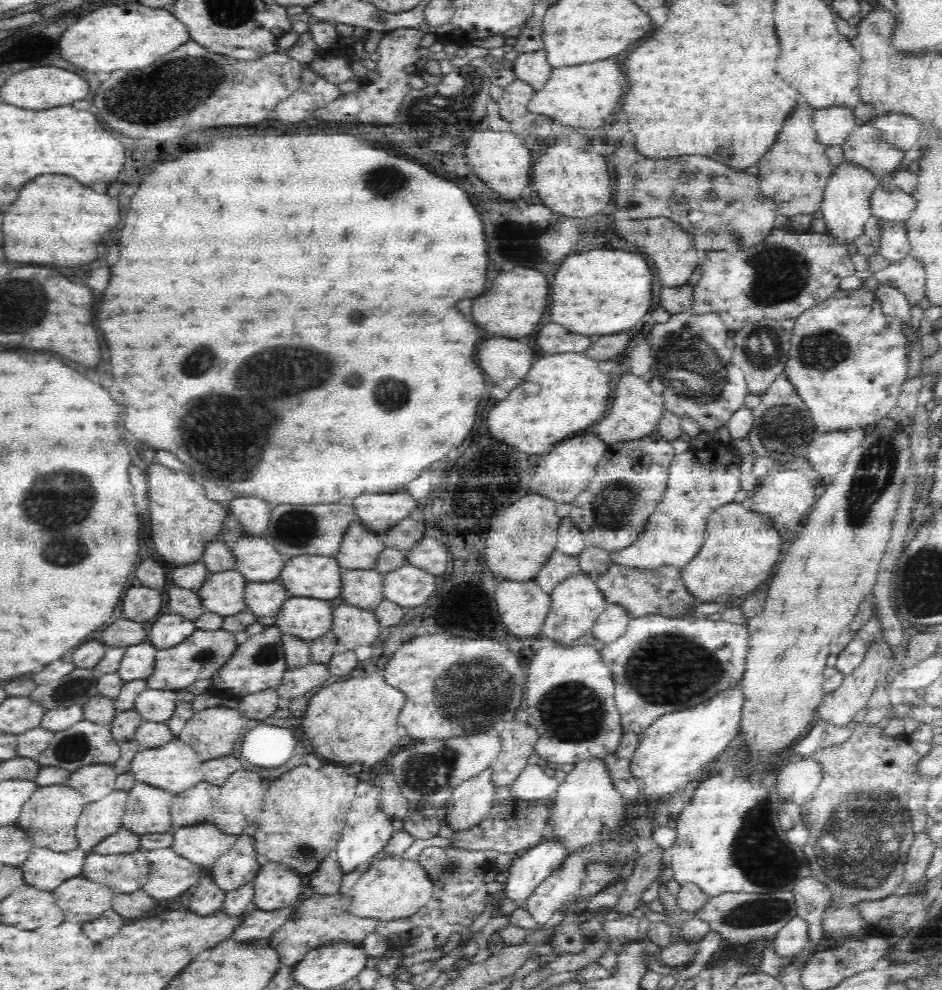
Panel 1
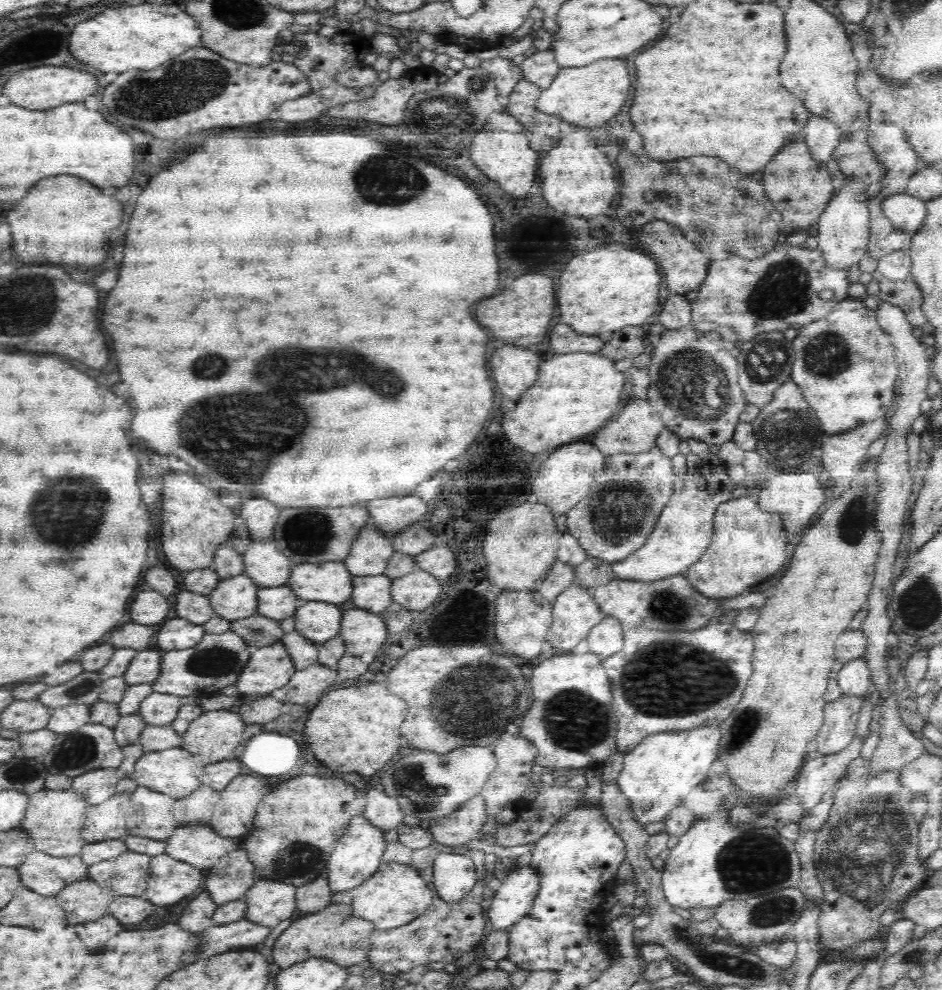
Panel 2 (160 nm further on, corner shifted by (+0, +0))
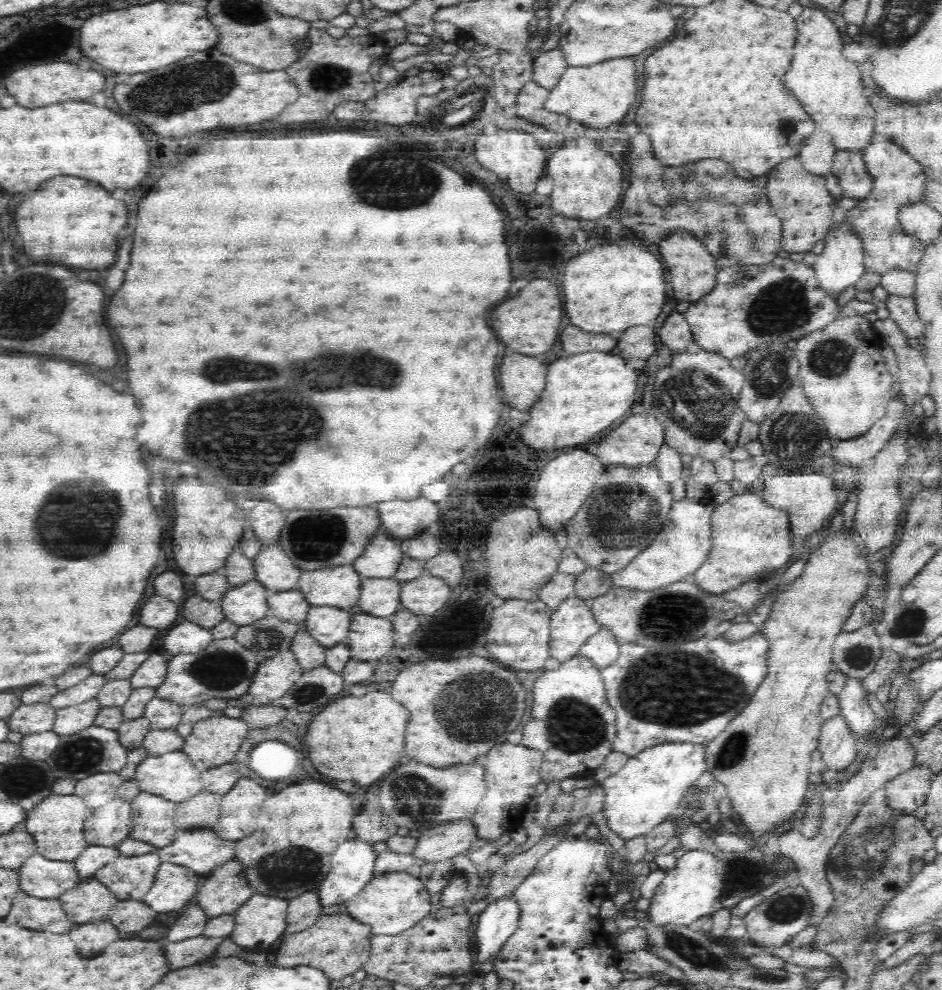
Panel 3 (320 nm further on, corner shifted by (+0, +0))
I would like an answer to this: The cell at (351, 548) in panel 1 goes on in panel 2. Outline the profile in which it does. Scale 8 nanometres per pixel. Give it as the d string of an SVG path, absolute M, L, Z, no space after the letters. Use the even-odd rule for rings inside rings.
M369 517L364 528L360 528L348 546L348 554L342 562L351 575L382 574L386 560L393 551L391 534L386 535L378 530L374 520Z

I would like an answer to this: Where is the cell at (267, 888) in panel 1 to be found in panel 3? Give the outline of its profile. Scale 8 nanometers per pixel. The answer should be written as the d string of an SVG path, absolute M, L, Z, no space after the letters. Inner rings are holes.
M261 892L237 910L232 940L257 951L268 948L285 932L290 900Z

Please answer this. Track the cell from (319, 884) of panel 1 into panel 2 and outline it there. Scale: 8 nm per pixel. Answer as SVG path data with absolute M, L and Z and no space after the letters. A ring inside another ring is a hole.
M322 874L319 878L297 888L296 903L297 909L302 913L316 913L331 904L334 892L331 889L330 881Z

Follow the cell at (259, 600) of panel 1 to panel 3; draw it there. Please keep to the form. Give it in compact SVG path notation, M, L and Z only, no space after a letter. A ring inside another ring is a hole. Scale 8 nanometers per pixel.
M296 587L280 592L269 592L266 604L271 616L295 623L303 622L311 606Z

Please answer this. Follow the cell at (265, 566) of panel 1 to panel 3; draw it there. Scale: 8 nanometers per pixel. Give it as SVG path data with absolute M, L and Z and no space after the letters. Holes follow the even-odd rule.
M278 543L262 545L251 561L254 579L267 588L268 592L296 587L296 580L302 570L288 558Z

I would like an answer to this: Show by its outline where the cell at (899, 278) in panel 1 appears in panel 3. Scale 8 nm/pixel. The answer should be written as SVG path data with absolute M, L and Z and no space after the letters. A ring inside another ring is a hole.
M888 292L885 304L889 315L897 320L899 327L910 337L917 338L924 332L923 320L918 316L915 295L892 294Z

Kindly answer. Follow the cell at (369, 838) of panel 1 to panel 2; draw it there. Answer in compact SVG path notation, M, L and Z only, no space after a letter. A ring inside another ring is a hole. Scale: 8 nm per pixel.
M363 812L355 813L351 817L350 826L347 826L344 835L336 842L336 847L331 853L330 862L325 872L334 893L352 890L356 885L377 872L389 844L384 838L384 833L384 829L374 826Z

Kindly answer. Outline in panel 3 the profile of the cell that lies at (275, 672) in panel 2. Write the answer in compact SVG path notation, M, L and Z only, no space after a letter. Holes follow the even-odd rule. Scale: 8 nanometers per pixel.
M291 650L274 652L257 664L247 693L252 694L257 704L273 702L275 698L286 694L303 671Z

